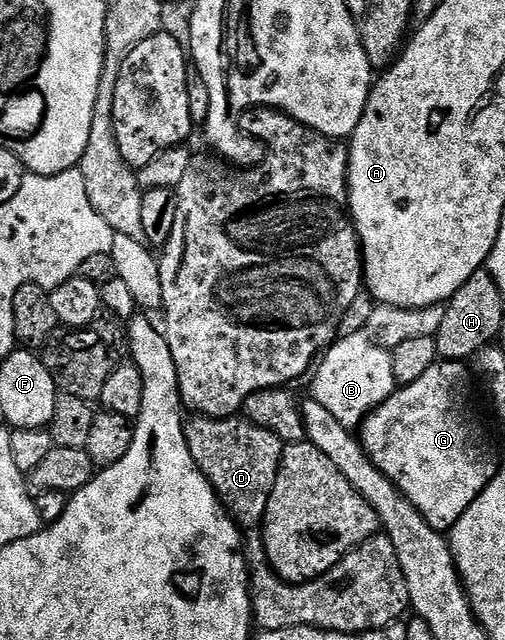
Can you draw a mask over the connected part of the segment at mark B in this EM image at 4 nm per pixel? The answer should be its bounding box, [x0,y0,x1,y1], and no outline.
[311,333,397,428]

